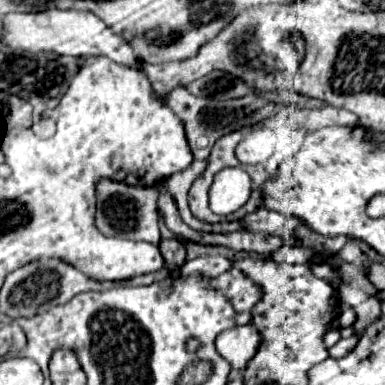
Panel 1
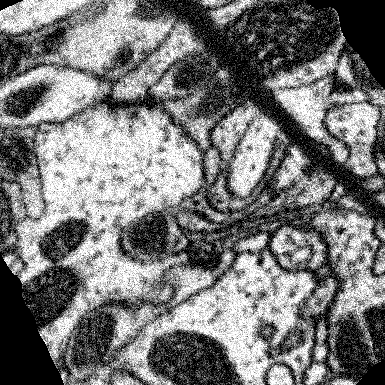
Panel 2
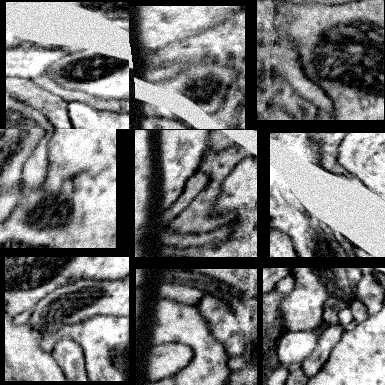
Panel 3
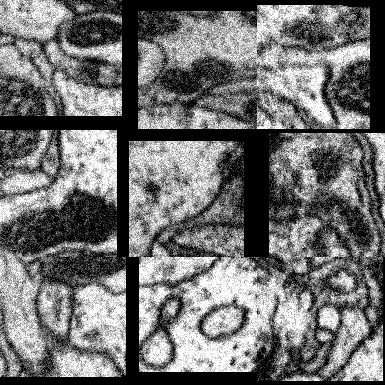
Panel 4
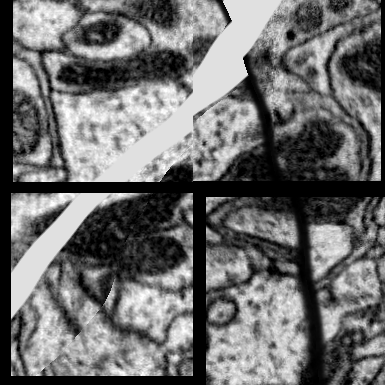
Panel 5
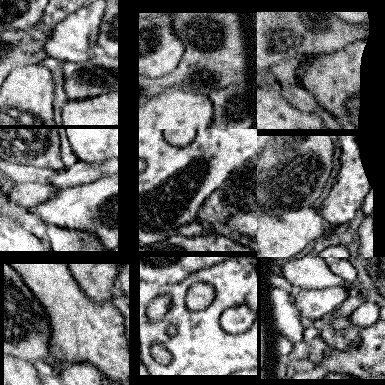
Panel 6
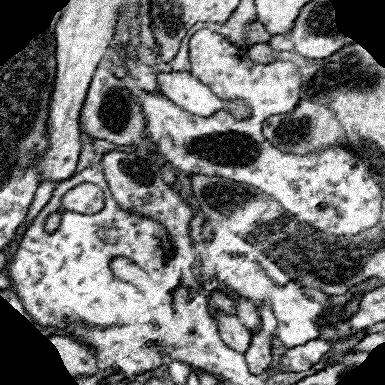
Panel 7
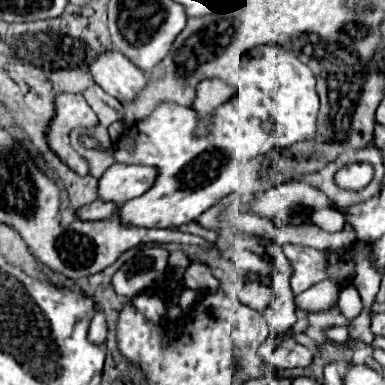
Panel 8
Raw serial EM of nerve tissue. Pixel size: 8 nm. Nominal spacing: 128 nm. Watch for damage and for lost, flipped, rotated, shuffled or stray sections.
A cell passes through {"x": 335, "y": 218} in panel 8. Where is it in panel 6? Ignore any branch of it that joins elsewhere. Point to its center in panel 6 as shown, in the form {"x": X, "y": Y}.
{"x": 341, "y": 266}

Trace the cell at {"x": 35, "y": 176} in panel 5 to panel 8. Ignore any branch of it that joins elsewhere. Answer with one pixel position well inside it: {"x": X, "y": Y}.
{"x": 120, "y": 183}

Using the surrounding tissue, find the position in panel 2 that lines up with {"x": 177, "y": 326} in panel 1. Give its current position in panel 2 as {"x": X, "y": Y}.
{"x": 242, "y": 323}

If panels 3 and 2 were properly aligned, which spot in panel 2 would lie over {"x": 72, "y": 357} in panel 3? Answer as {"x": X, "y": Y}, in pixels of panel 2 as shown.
{"x": 124, "y": 374}

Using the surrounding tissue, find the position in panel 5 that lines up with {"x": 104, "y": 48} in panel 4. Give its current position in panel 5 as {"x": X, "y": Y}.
{"x": 91, "y": 55}

